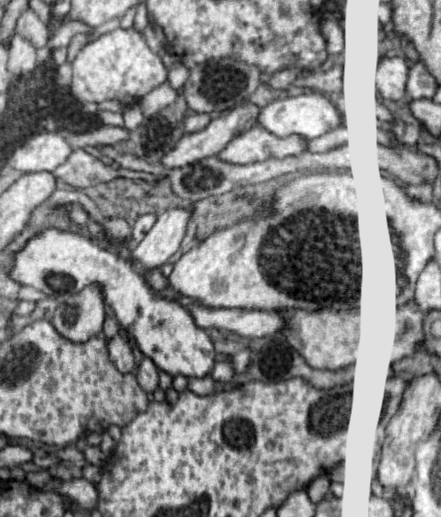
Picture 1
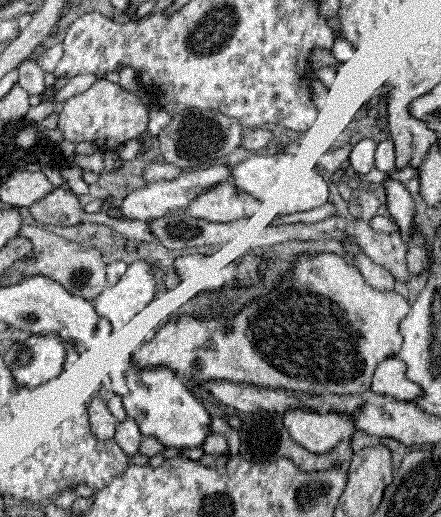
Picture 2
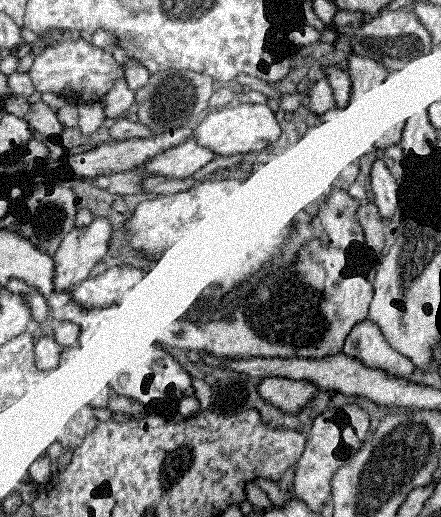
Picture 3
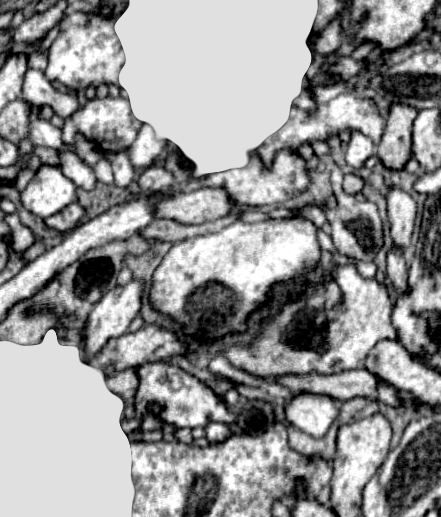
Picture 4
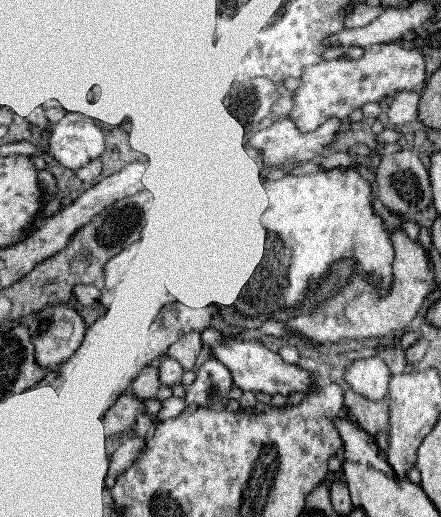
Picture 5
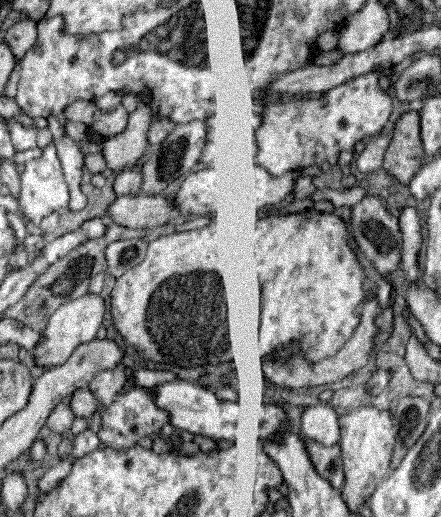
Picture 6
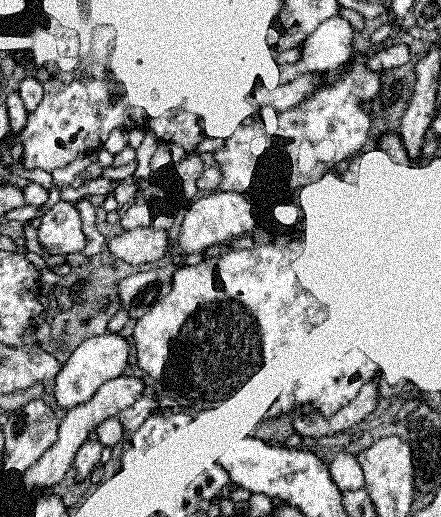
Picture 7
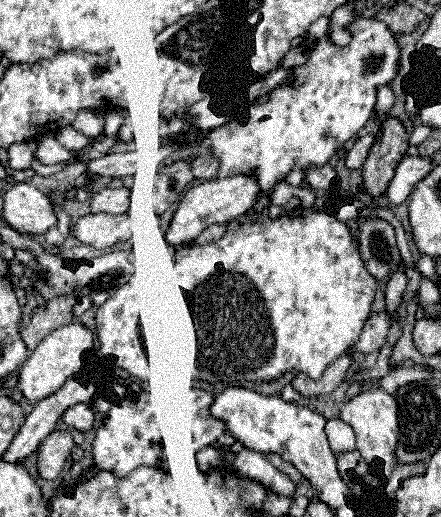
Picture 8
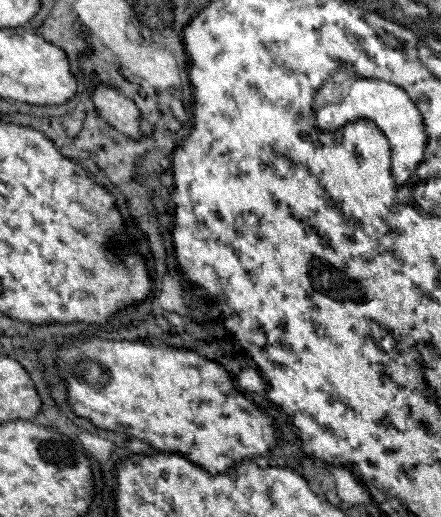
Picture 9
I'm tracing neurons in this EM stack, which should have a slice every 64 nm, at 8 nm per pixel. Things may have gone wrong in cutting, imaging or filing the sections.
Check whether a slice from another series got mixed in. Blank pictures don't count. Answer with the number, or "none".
9

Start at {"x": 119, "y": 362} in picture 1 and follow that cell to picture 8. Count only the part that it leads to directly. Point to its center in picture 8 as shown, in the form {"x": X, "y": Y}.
{"x": 56, "y": 450}

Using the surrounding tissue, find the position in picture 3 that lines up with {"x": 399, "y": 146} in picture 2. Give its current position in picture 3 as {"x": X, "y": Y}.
{"x": 357, "y": 84}

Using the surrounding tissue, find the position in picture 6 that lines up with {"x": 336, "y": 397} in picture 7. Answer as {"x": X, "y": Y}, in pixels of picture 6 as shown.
{"x": 316, "y": 353}

